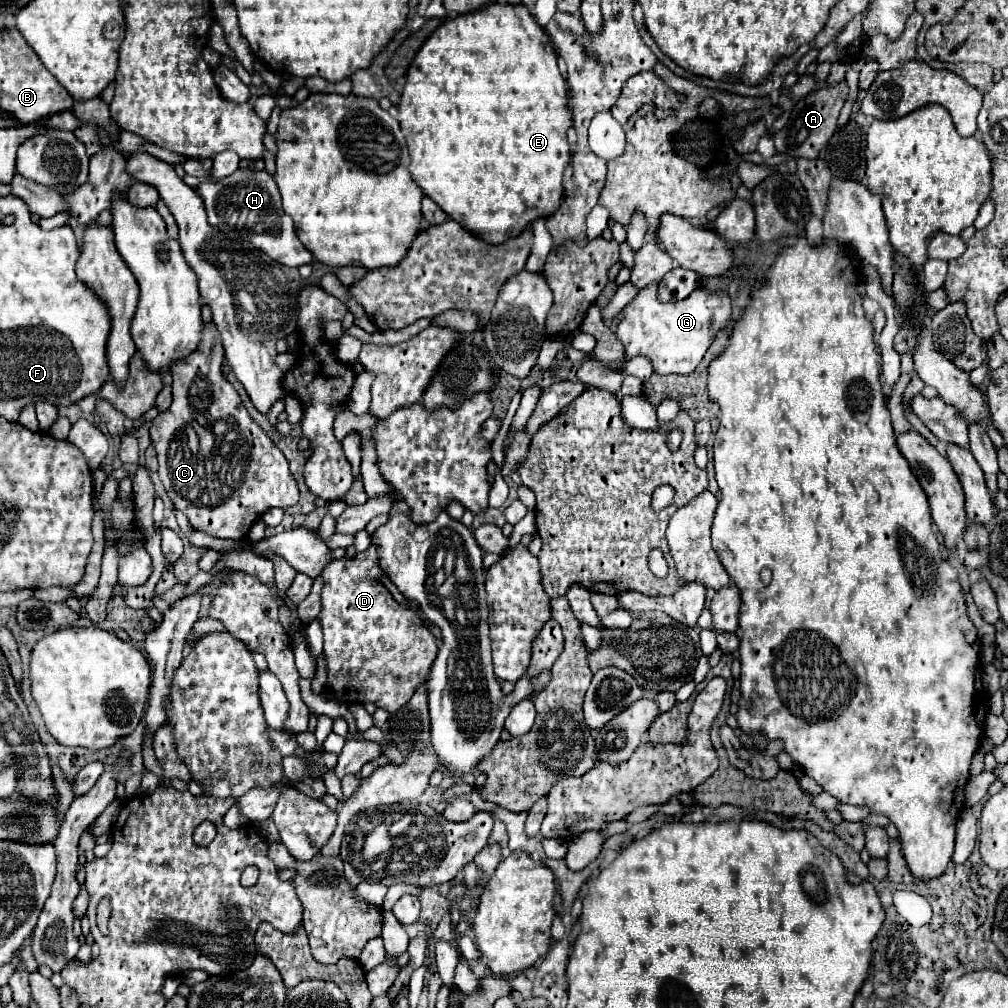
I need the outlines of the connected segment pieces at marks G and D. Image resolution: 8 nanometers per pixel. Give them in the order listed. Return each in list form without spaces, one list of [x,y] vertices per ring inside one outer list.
[[[657,284],[647,286],[637,292],[637,298],[629,306],[625,306],[619,324],[617,324],[617,340],[625,348],[625,358],[647,356],[657,374],[689,374],[697,368],[707,348],[715,340],[719,328],[725,328],[731,316],[731,300],[729,294],[709,292],[705,288],[697,288],[689,298],[675,304],[661,304],[657,300]]]
[[[371,544],[365,552],[357,552],[351,558],[331,560],[323,572],[323,590],[321,590],[321,610],[319,624],[323,628],[323,656],[327,662],[327,690],[335,694],[345,704],[365,704],[373,702],[377,708],[383,708],[395,714],[405,706],[417,686],[427,678],[429,668],[437,656],[437,640],[431,628],[421,620],[421,616],[409,608],[409,600],[389,582],[389,576],[377,566],[377,550]]]

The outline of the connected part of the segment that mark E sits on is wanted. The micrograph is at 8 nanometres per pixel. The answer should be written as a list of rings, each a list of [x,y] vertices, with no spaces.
[[[493,2],[489,6],[483,6],[481,10],[473,10],[469,14],[459,14],[457,18],[445,18],[441,22],[441,26],[437,30],[433,30],[433,34],[425,40],[425,44],[413,58],[413,64],[409,66],[409,70],[405,74],[405,86],[401,92],[401,100],[397,104],[397,120],[401,124],[405,140],[407,140],[409,158],[411,158],[409,172],[411,172],[413,180],[455,222],[459,222],[463,228],[479,234],[489,244],[501,244],[507,238],[517,236],[519,230],[525,230],[525,226],[529,226],[535,218],[553,214],[563,196],[563,172],[571,160],[569,142],[567,142],[567,128],[571,126],[571,112],[569,112],[569,102],[567,102],[565,90],[567,90],[567,82],[561,76],[553,44],[545,36],[545,30],[537,24],[533,14],[527,10],[527,6]]]

